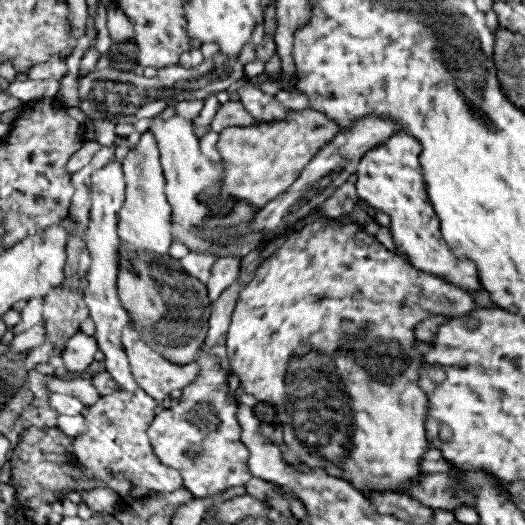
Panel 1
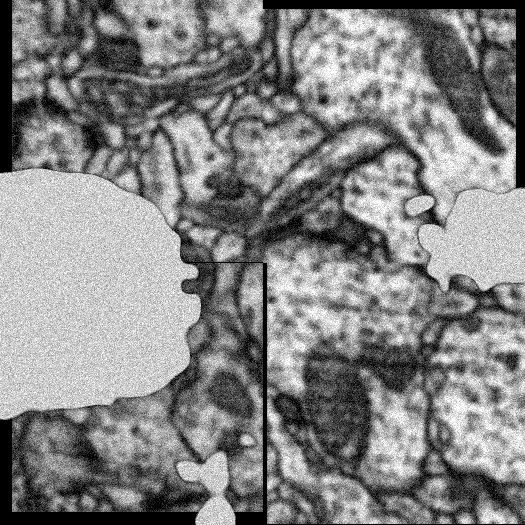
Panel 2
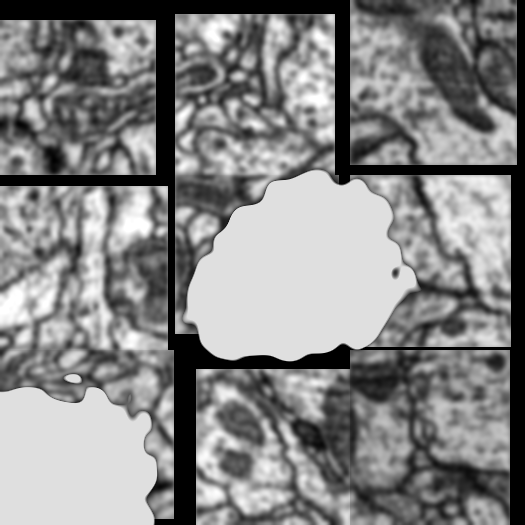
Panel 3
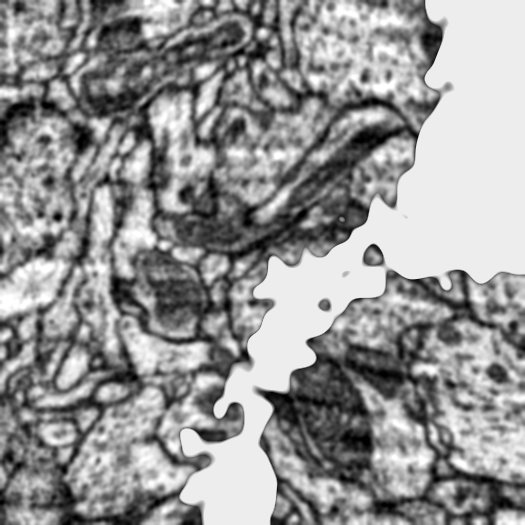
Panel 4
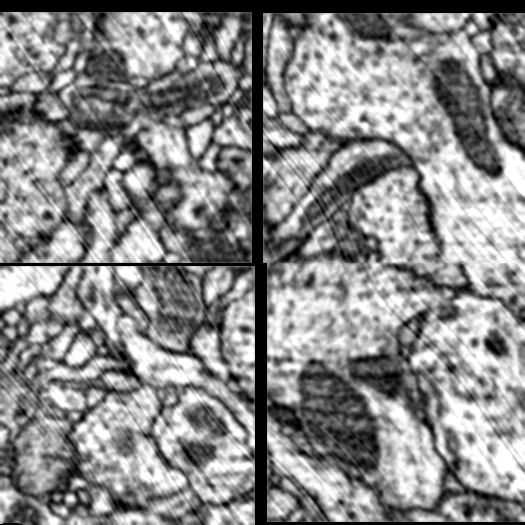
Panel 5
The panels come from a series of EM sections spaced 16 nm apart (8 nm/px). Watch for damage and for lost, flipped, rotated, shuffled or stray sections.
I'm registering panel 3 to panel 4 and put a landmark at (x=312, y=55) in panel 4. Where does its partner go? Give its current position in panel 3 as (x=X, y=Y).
(x=300, y=98)

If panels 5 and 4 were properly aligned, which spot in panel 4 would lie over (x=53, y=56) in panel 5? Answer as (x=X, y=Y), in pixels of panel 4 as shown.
(x=61, y=41)

